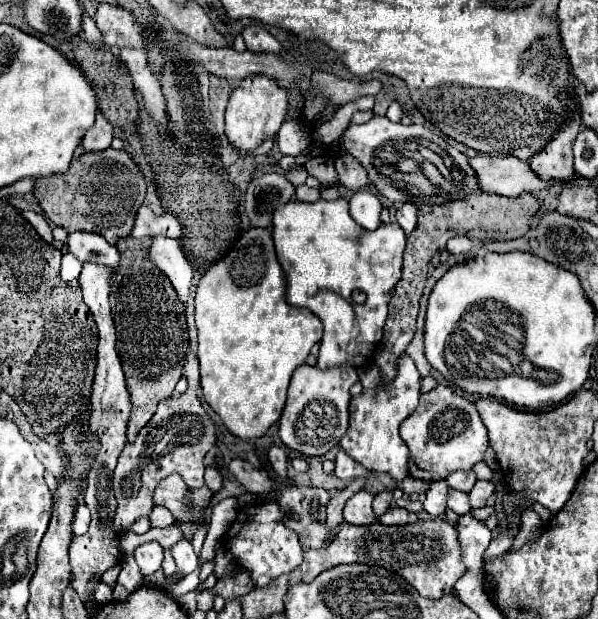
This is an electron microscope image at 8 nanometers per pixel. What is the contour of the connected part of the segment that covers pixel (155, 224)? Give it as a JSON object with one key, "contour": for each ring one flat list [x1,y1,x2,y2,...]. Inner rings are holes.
{"contour":[[142,206,138,210,138,216,136,216,136,222,134,222,130,235,134,238,142,238,158,234,176,234,174,238,180,238,182,226,174,216,170,216,170,214,156,216,148,206]]}

